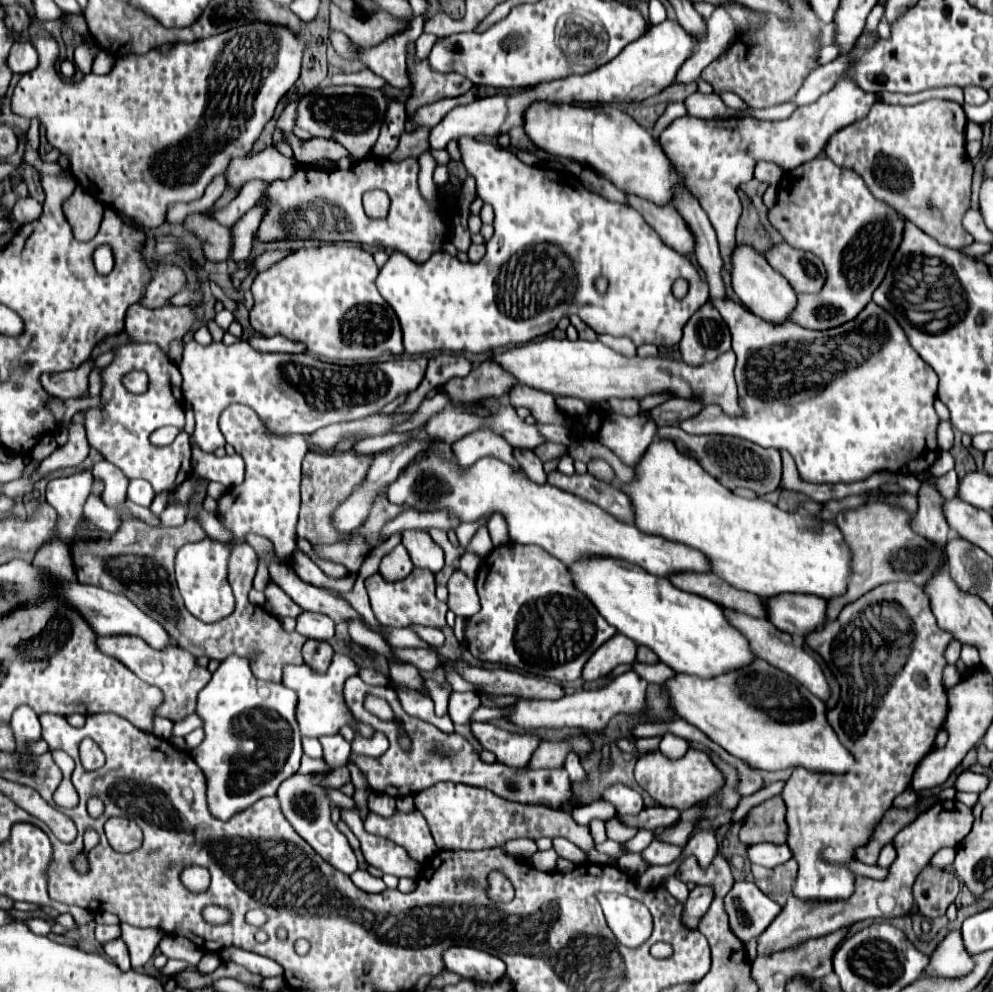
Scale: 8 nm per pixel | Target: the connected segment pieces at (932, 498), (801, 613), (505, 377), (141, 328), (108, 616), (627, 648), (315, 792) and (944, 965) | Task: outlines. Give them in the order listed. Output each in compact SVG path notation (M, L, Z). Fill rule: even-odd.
M922 482L918 490L918 514L914 518L914 530L938 546L946 544L950 528L946 526L944 506L946 498L938 492L934 482Z
M780 594L768 598L770 622L798 638L806 638L826 622L826 600L812 594Z
M484 360L464 378L452 378L444 390L448 392L450 400L474 402L484 398L504 398L518 380L504 370L496 360Z
M132 304L126 310L126 336L136 344L158 344L164 354L170 354L172 342L182 342L192 330L198 314L190 306L166 306L148 310Z
M62 584L60 594L74 606L80 610L80 614L90 622L90 626L94 628L94 632L98 636L116 636L116 634L134 634L140 636L142 640L146 640L152 648L156 650L164 650L170 646L178 646L174 642L174 638L170 638L170 634L166 634L166 630L162 630L160 622L154 622L154 618L150 618L148 614L144 614L142 610L138 610L138 606L134 606L128 598L124 598L122 594L114 594L114 592L106 592L102 588L96 586L84 586L84 584Z
M616 634L614 638L610 638L610 642L606 642L606 646L598 648L592 654L590 662L586 662L582 670L582 678L592 682L612 672L618 664L636 662L636 648L638 644L634 640L626 638L624 634Z
M294 774L290 776L286 782L280 784L278 788L278 800L282 806L284 816L288 818L288 822L294 826L294 830L328 862L332 864L336 870L344 872L344 874L352 874L354 870L358 870L358 860L354 850L350 848L346 836L342 832L338 832L338 828L330 822L330 802L326 798L326 790L322 790L316 780L306 774Z
M950 932L944 938L944 942L936 948L936 952L930 956L926 974L962 976L962 974L968 974L972 968L974 968L974 962L972 962L972 956L962 946L960 932Z

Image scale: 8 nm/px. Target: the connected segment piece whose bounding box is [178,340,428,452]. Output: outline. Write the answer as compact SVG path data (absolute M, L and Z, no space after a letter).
M192 340L190 344L184 346L184 354L182 354L182 360L178 362L178 368L184 378L182 382L184 398L190 400L196 416L196 430L192 438L204 452L214 452L216 448L226 445L225 438L218 428L218 418L224 412L224 408L230 404L246 404L250 408L256 408L256 414L260 416L266 430L276 436L288 436L288 434L310 436L322 426L370 416L382 410L386 404L390 404L396 396L414 392L424 380L426 364L428 360L422 356L422 358L398 358L398 360L364 364L364 366L358 366L358 364L336 366L336 364L326 364L310 354L260 352L260 350L254 350L246 340L240 340L232 346L224 346L216 342L212 342L210 346L202 346L196 340Z

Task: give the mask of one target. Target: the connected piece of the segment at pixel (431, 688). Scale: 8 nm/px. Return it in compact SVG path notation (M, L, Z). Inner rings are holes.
M424 678L424 688L426 688L428 696L432 698L432 702L434 702L434 706L436 706L436 714L442 716L442 714L446 712L446 708L448 708L448 698L450 698L450 694L452 694L450 682L448 682L448 680L438 682L438 680L434 680L434 678Z

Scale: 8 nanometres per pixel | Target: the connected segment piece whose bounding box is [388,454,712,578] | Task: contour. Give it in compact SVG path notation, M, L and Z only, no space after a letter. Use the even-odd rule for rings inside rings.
M434 454L412 464L388 490L394 504L406 504L418 510L448 508L462 522L478 520L482 514L500 512L508 522L510 540L518 544L536 544L562 560L566 566L592 556L620 558L642 566L646 572L670 578L678 572L712 572L710 560L700 550L670 542L662 536L640 532L632 524L622 524L600 506L586 502L574 494L562 492L550 484L538 486L524 474L514 474L508 464L498 458L482 458L466 472L454 462L442 462ZM508 470L508 472L506 472Z

